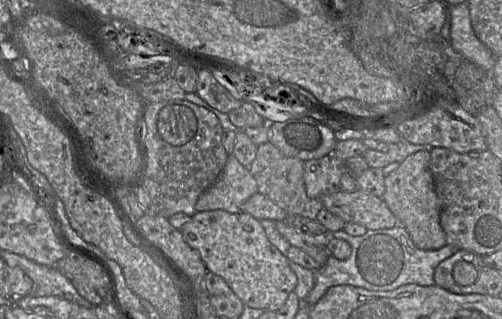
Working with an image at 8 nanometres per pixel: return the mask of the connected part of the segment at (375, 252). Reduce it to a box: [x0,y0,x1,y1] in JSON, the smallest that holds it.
[325,223,459,291]

